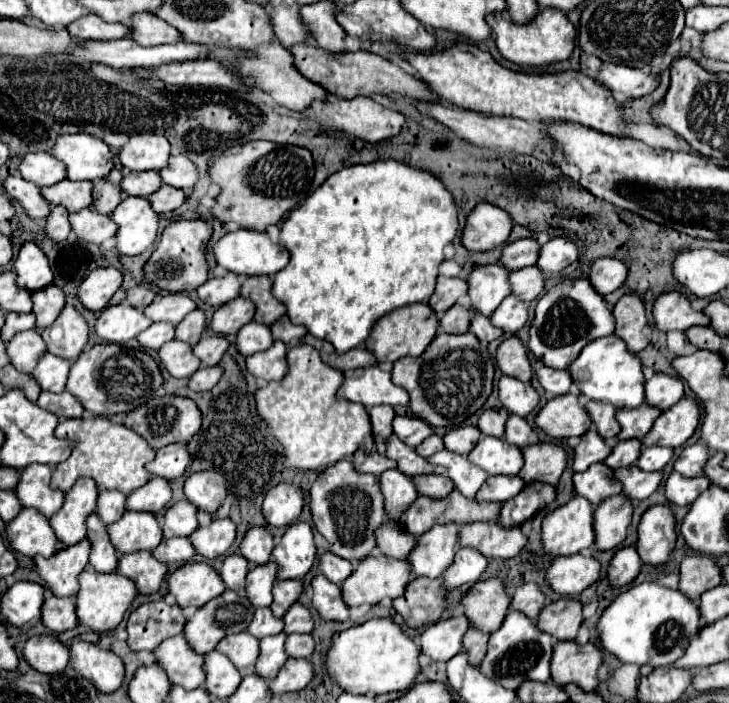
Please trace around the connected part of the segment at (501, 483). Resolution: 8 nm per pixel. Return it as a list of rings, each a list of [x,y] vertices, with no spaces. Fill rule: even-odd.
[[[489,476],[487,482],[477,492],[477,500],[505,502],[523,490],[525,482],[519,476]]]

